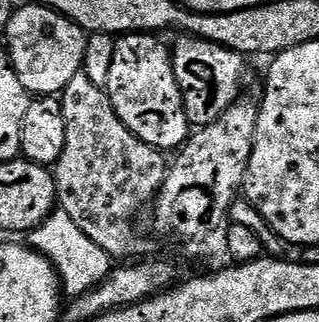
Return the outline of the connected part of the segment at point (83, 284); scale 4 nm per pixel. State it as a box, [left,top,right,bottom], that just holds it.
[26,210,114,298]

